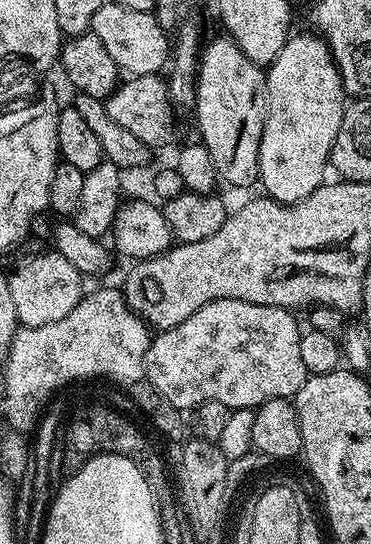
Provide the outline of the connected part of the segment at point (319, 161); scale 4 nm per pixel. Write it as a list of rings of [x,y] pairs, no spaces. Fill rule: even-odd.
[[[295,32],[284,43],[284,47],[280,47],[280,55],[276,55],[276,59],[265,70],[266,118],[260,139],[258,181],[266,188],[263,189],[265,196],[279,201],[281,205],[294,205],[303,201],[324,184],[325,177],[322,176],[326,169],[328,173],[332,143],[336,143],[336,131],[340,131],[342,116],[348,104],[347,94],[342,87],[342,76],[329,45],[321,36],[310,33]]]

